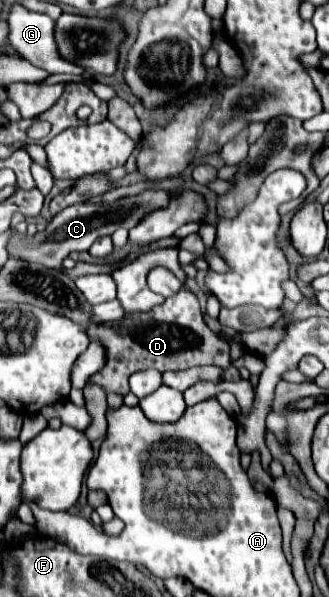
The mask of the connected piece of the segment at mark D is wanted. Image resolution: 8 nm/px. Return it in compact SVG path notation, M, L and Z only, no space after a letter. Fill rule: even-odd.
M181 289L179 293L169 297L161 307L157 307L157 311L153 311L153 315L129 319L129 323L125 323L125 327L119 327L117 331L109 331L107 327L103 327L103 323L89 323L89 335L93 335L93 331L101 331L101 339L109 343L109 363L105 363L105 367L87 383L95 383L105 393L127 395L129 375L149 367L163 373L215 365L223 369L223 381L241 381L237 367L229 359L229 343L225 343L225 339L215 335L205 325L197 297L187 289Z

